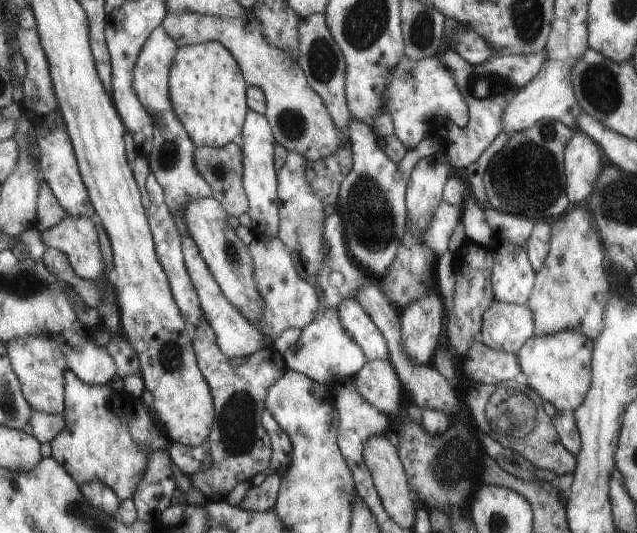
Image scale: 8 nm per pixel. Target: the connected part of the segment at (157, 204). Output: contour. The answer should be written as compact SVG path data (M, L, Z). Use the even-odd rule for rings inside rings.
M150 174L146 178L146 190L150 194L150 210L148 210L148 220L150 220L150 228L152 228L152 234L154 234L154 240L156 240L156 250L158 250L158 260L162 262L162 268L168 272L168 278L170 278L170 288L172 288L172 294L180 306L180 310L188 316L188 322L192 322L194 326L198 326L200 322L206 322L204 316L202 316L202 308L200 308L200 302L198 302L198 296L196 296L196 290L192 286L192 280L188 276L188 270L186 270L186 262L184 262L184 254L182 254L182 236L176 228L176 222L174 222L174 216L170 214L166 202L164 202L164 188L158 184L158 180Z

